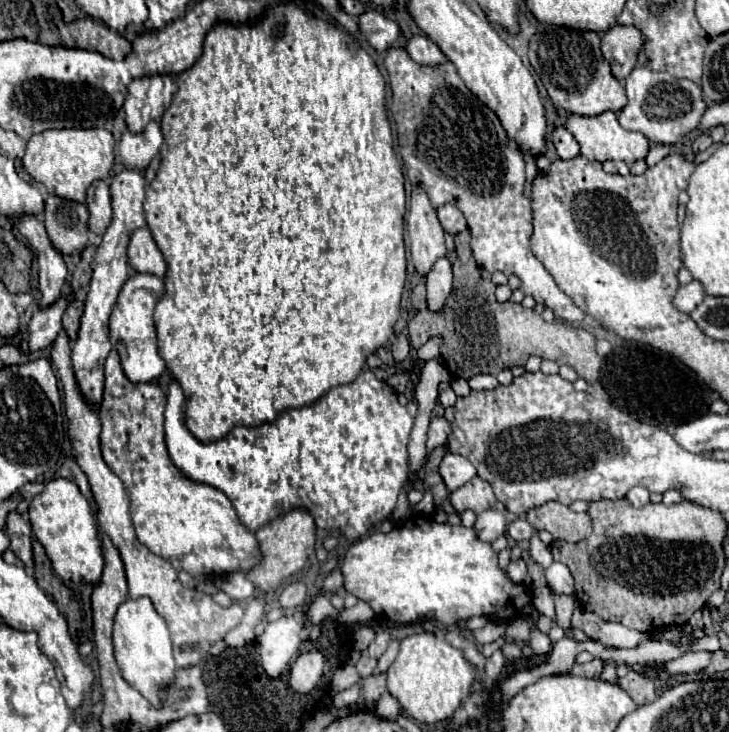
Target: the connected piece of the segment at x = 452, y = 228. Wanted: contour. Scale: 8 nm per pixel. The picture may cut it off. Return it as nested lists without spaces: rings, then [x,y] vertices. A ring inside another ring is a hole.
[[[443,205],[437,209],[437,217],[441,221],[441,227],[451,233],[451,235],[457,235],[461,231],[467,229],[467,221],[463,217],[463,213],[455,207],[455,205]]]

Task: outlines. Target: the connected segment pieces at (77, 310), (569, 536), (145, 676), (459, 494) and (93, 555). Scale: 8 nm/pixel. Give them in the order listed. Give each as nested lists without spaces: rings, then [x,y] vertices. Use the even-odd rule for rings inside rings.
[[[79,299],[71,301],[71,305],[69,305],[67,311],[63,313],[63,329],[65,329],[65,333],[67,333],[67,337],[69,337],[71,341],[77,339],[81,315],[83,315],[83,301],[79,301]]]
[[[549,501],[541,507],[529,509],[527,521],[537,531],[545,529],[553,535],[553,539],[561,539],[561,541],[577,543],[591,535],[589,513],[575,513],[567,505],[561,505],[557,501]]]
[[[147,597],[127,599],[121,603],[115,625],[113,625],[113,645],[115,659],[123,673],[123,679],[137,689],[153,707],[161,707],[161,691],[175,681],[175,659],[171,651],[169,627],[163,617],[155,611],[153,603]]]
[[[473,477],[469,483],[465,483],[463,487],[455,489],[451,493],[451,505],[455,507],[457,513],[463,513],[467,509],[481,513],[481,511],[489,509],[491,503],[495,503],[493,489],[487,481],[483,481],[479,477]]]
[[[69,479],[49,481],[43,493],[39,493],[29,505],[29,521],[37,541],[47,551],[53,563],[53,571],[63,581],[73,583],[99,583],[103,573],[103,545],[99,539],[99,529],[89,501],[83,497],[79,487]]]

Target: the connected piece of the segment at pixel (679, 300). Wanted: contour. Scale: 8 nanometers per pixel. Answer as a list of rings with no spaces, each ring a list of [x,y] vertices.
[[[691,281],[689,285],[679,287],[673,303],[675,303],[675,307],[679,307],[681,311],[691,313],[699,303],[703,303],[703,299],[705,299],[705,289],[703,289],[703,285],[701,285],[699,281]]]

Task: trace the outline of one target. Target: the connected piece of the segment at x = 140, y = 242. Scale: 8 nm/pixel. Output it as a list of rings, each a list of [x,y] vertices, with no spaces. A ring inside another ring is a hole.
[[[147,227],[137,229],[131,235],[127,255],[129,255],[129,265],[135,271],[139,271],[139,273],[151,273],[151,275],[157,275],[161,279],[165,277],[167,263],[165,263],[163,253],[155,245],[155,239],[153,239],[153,235],[151,235],[151,231]]]

